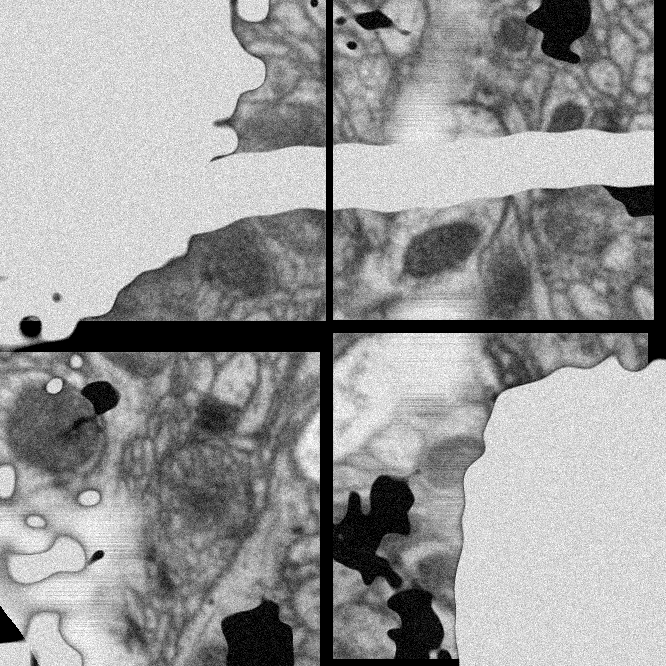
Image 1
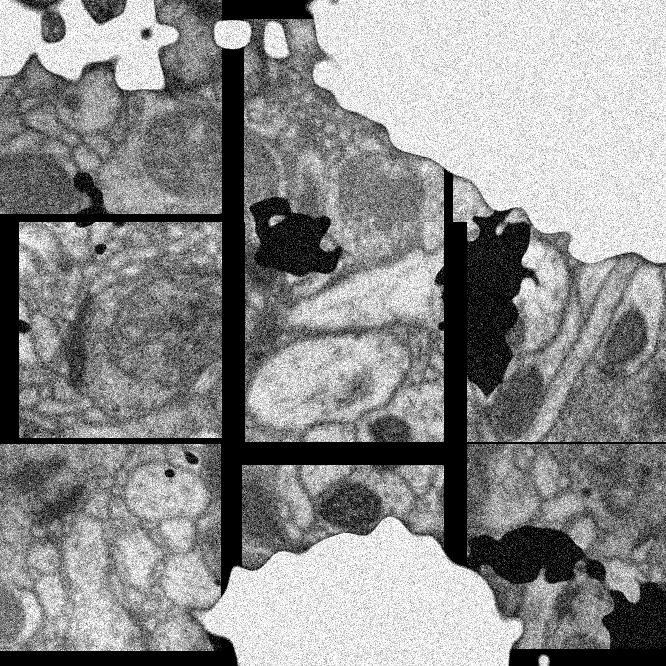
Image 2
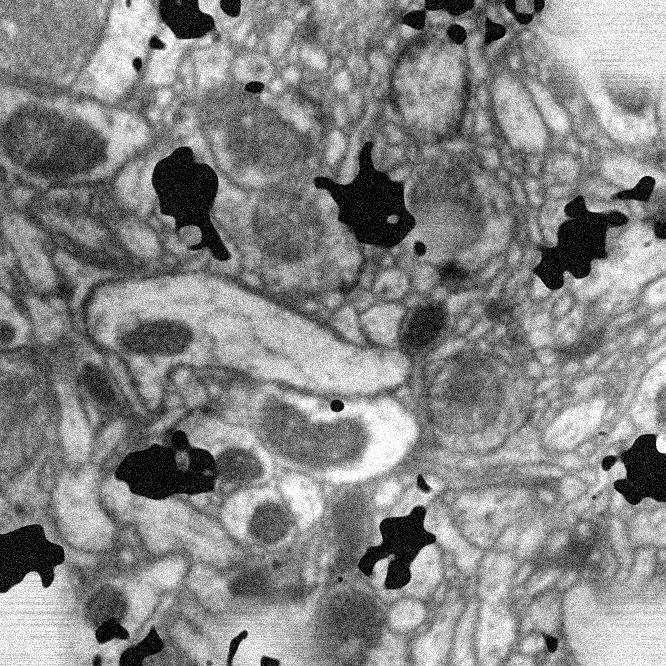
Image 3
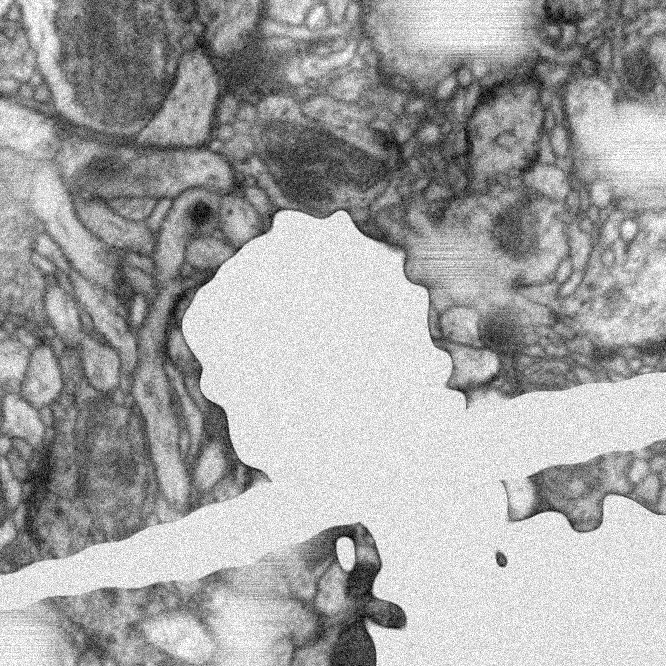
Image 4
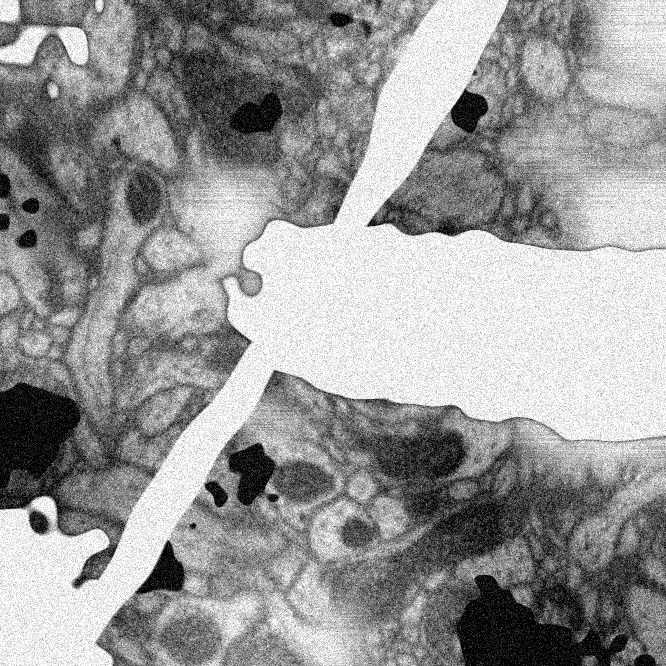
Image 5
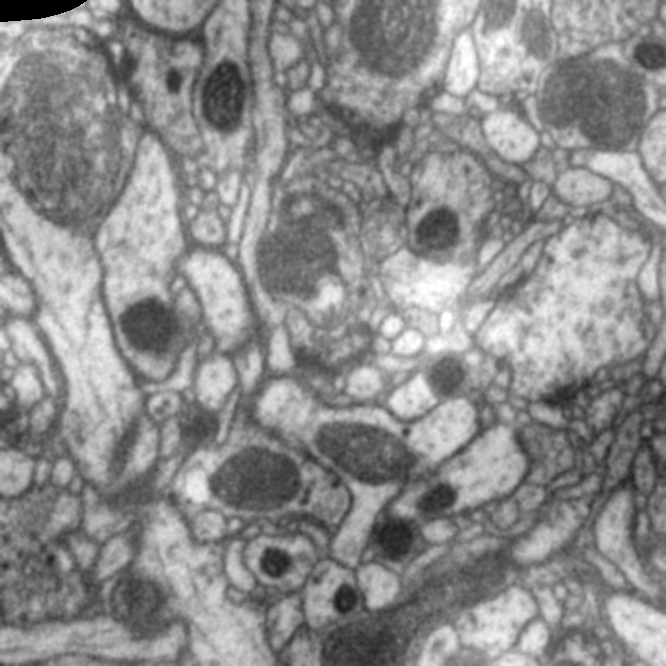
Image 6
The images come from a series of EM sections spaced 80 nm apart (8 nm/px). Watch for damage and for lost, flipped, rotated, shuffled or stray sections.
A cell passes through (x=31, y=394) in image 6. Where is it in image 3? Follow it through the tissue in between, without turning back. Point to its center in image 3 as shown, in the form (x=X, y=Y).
(x=5, y=329)

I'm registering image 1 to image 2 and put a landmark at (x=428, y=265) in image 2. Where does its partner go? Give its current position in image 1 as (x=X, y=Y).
(x=378, y=251)

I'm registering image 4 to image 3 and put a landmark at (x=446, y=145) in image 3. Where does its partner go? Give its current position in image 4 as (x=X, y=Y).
(x=519, y=176)

